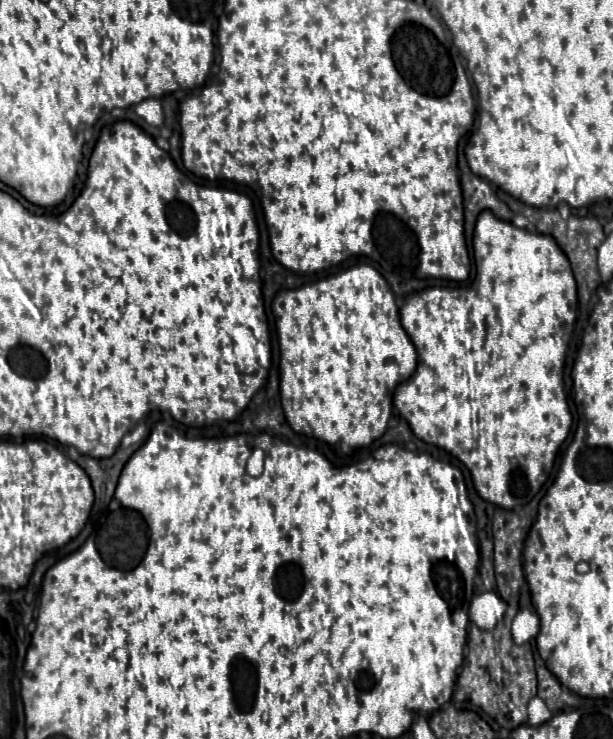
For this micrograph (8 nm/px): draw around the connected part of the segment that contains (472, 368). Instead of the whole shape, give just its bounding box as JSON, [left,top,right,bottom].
[394,210,578,510]

